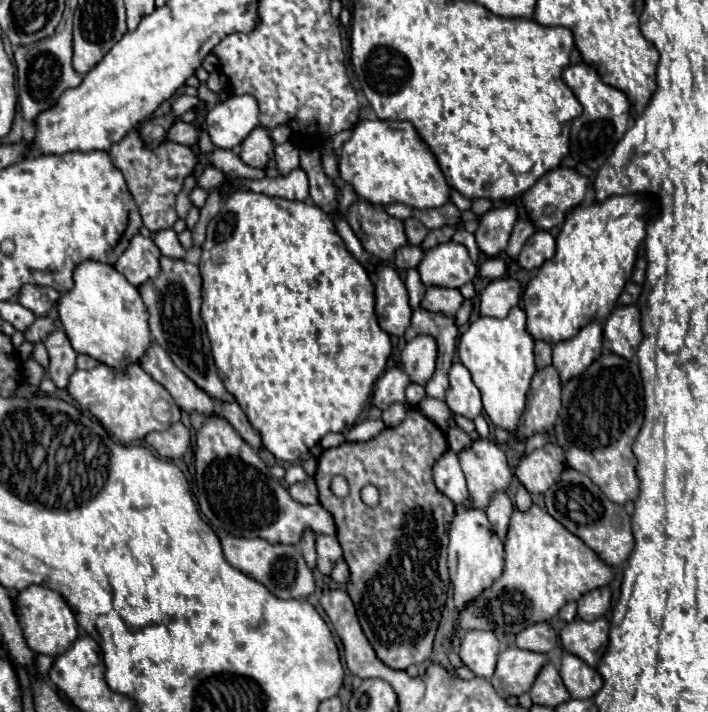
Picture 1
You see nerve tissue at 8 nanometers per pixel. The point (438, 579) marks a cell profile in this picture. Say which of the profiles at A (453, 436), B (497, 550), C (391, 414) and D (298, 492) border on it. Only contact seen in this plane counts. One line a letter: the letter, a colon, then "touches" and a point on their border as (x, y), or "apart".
A: touches (447, 439)
B: touches (446, 549)
C: touches (400, 421)
D: touches (317, 489)

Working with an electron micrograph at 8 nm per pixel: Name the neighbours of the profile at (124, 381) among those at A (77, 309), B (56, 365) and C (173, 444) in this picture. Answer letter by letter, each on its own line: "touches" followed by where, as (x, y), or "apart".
A: touches (116, 367)
B: touches (69, 378)
C: touches (160, 430)

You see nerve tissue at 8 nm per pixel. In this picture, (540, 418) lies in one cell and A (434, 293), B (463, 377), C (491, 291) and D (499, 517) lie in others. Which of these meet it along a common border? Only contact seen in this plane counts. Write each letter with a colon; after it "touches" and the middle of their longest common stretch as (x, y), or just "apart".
A: apart
B: apart
C: apart
D: apart

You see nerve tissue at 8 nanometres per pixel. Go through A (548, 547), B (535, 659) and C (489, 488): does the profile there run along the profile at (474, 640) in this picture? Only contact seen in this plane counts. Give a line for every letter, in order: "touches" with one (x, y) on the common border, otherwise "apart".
A: touches (486, 630)
B: touches (496, 663)
C: apart

